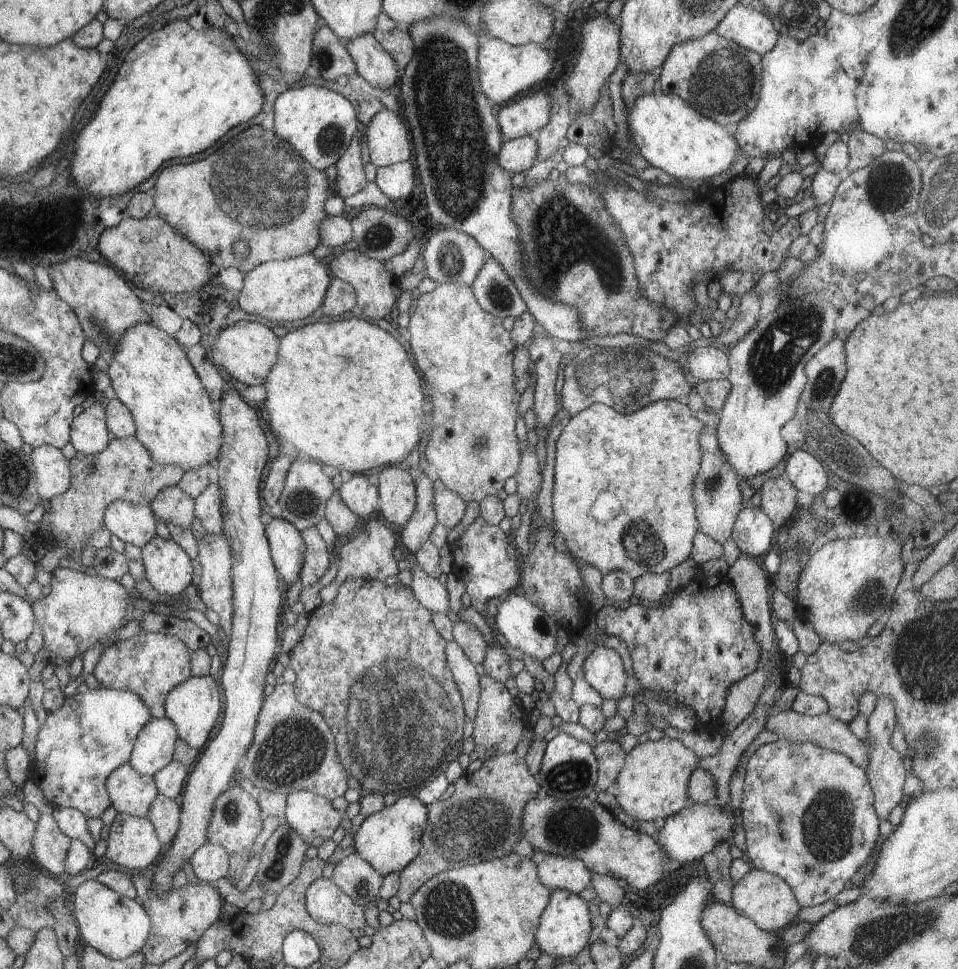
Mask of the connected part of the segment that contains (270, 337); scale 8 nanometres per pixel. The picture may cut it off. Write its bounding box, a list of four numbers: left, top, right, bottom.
[210,322,281,386]

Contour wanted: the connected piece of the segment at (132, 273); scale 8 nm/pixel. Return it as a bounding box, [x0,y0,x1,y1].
[97,213,211,292]

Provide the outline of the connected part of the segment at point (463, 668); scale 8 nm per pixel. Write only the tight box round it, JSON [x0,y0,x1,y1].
[445,640,481,720]

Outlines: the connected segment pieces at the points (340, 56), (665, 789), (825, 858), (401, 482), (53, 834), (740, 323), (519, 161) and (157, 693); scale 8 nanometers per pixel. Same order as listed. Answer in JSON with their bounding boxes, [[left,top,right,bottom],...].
[[312,24,358,81],[616,736,717,821],[739,738,881,908],[378,465,416,527],[31,803,71,877],[716,291,760,348],[497,135,538,174],[92,633,191,718]]

